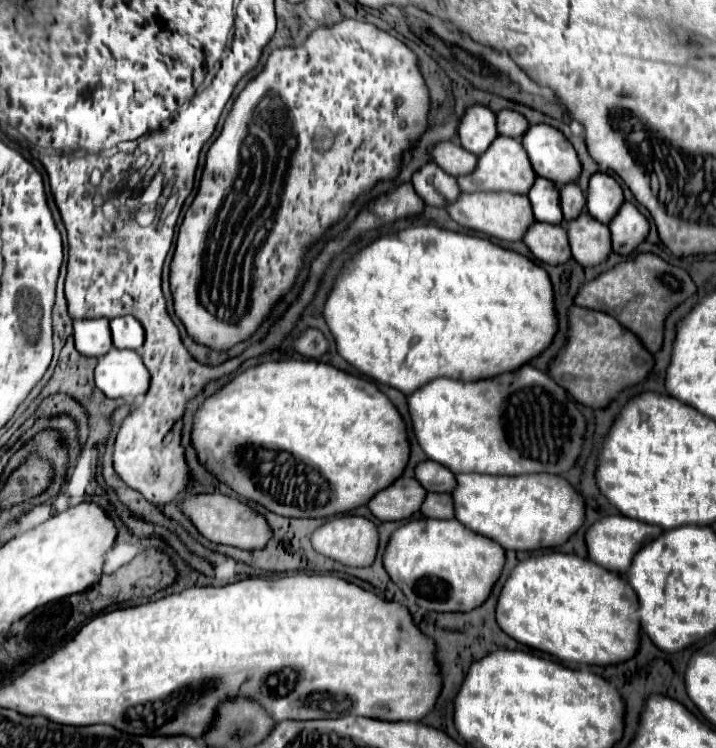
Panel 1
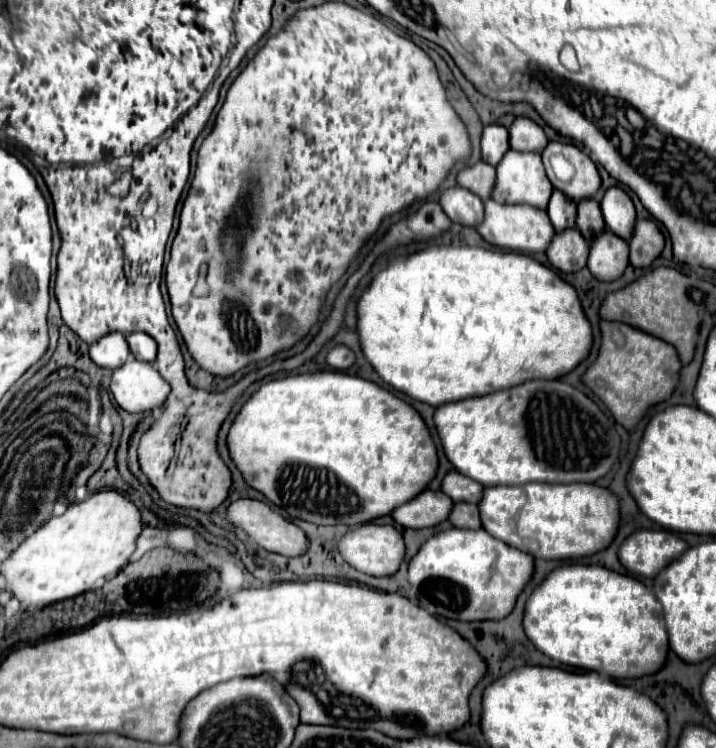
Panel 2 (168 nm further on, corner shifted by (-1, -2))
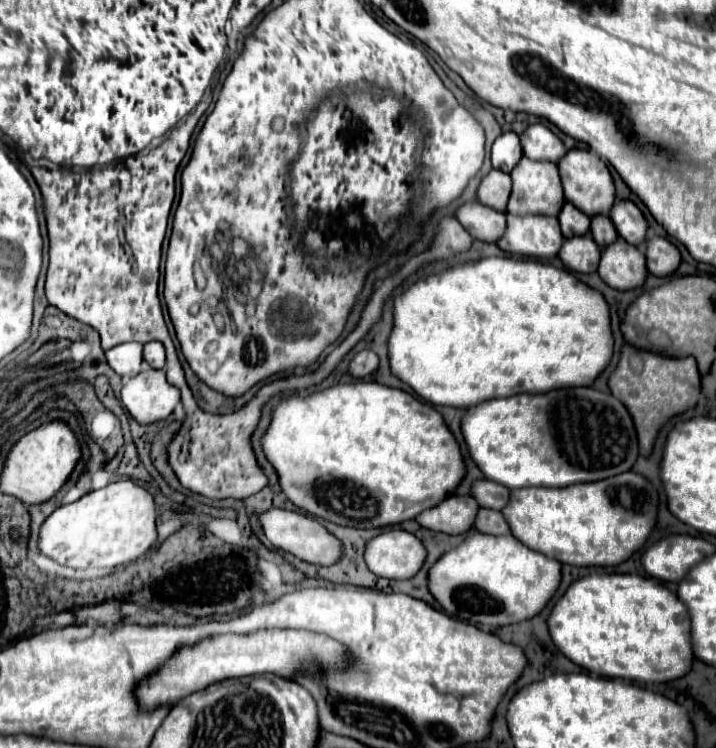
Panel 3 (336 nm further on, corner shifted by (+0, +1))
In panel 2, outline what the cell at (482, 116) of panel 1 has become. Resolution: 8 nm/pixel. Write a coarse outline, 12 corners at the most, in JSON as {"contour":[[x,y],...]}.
{"contour":[[486,125],[480,139],[482,161],[498,165],[508,149],[508,129]]}

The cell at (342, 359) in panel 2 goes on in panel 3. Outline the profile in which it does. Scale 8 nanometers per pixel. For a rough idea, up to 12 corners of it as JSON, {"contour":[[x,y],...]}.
{"contour":[[361,350],[353,358],[349,372],[365,378],[379,368],[373,350]]}

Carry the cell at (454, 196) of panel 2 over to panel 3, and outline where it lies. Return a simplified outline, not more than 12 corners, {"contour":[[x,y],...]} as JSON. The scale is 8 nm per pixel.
{"contour":[[465,204],[457,220],[481,242],[505,234],[507,214]]}

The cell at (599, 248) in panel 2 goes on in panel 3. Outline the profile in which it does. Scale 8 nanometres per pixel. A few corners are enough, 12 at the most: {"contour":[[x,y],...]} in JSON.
{"contour":[[617,240],[601,250],[599,276],[615,290],[645,284],[641,248]]}

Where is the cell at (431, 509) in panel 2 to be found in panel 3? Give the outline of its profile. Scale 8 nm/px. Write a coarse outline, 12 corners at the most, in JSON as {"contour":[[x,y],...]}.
{"contour":[[449,496],[417,516],[423,528],[465,534],[475,526],[473,496]]}

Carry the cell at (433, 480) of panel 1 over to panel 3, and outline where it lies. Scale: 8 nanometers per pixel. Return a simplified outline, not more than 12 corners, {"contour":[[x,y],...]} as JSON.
{"contour":[[479,480],[473,496],[483,508],[503,510],[511,490],[491,480]]}

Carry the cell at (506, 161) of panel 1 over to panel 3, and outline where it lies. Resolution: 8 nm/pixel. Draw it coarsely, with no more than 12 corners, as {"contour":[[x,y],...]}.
{"contour":[[521,158],[507,212],[559,216],[565,196],[551,162]]}

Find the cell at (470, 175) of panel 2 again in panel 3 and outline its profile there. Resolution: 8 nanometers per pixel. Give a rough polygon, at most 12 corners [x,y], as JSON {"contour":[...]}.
{"contour":[[491,170],[479,184],[479,202],[505,212],[511,176]]}

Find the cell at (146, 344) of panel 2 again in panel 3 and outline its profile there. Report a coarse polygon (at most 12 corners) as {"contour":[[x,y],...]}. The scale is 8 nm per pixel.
{"contour":[[159,342],[143,348],[143,358],[151,368],[165,366],[165,348]]}

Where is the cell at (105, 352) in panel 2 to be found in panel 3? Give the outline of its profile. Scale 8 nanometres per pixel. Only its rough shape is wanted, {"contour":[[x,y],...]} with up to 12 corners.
{"contour":[[125,342],[105,352],[119,376],[143,368],[143,346]]}

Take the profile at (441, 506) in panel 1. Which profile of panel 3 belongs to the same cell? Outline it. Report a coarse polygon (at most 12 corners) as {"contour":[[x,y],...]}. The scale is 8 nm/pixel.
{"contour":[[479,510],[475,528],[483,534],[511,534],[501,512]]}

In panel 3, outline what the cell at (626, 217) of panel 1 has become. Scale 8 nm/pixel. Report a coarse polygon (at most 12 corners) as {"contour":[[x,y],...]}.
{"contour":[[659,236],[647,240],[647,268],[669,276],[681,266],[679,248]]}

